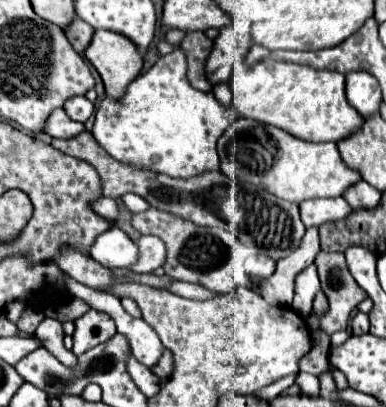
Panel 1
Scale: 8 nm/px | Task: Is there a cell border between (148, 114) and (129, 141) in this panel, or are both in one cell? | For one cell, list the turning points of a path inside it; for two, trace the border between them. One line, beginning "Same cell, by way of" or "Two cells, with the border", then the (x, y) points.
Same cell, by way of (148, 126)

